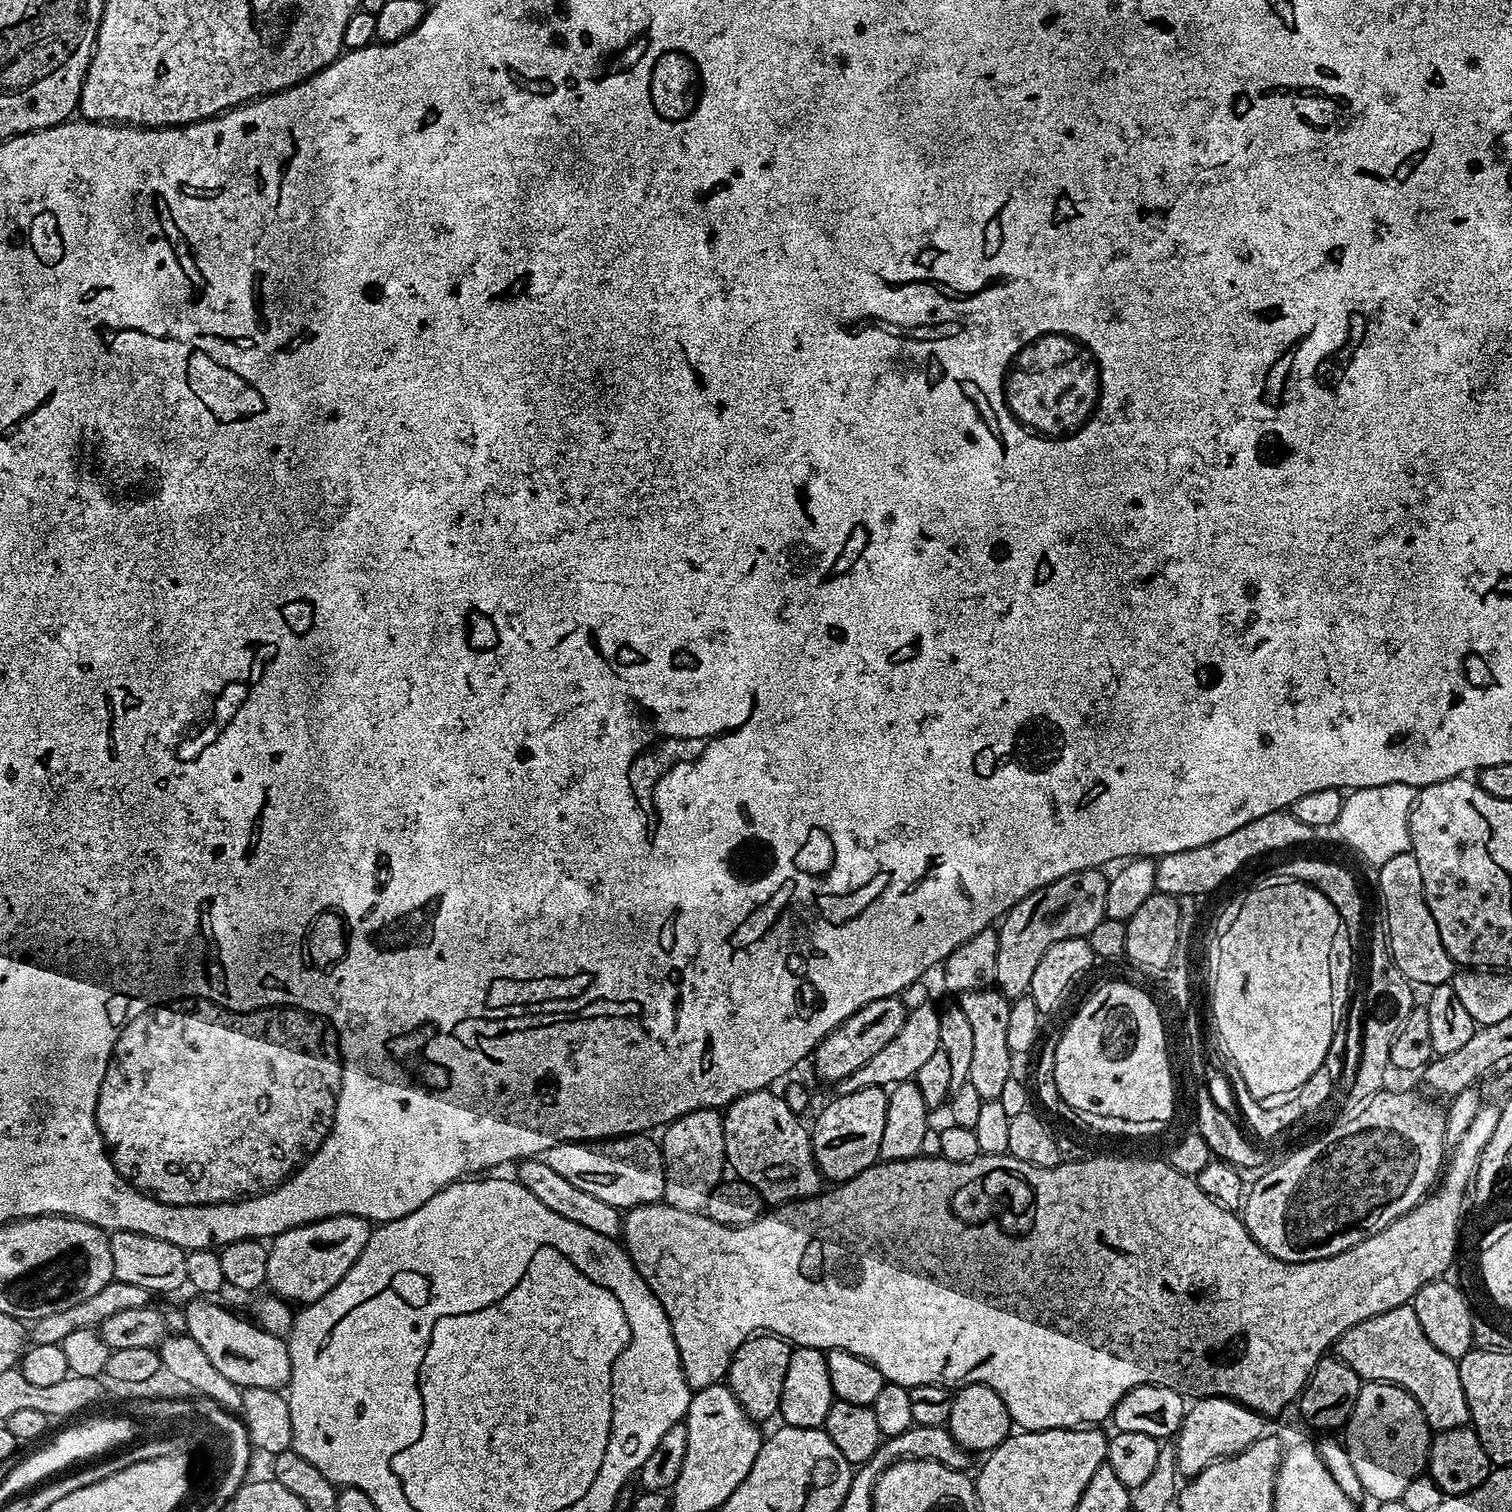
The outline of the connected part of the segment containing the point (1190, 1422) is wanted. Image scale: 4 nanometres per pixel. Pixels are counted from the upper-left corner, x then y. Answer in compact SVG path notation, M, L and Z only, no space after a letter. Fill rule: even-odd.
M1205 1396L1197 1399L1187 1409L1180 1431L1174 1437L1179 1475L1184 1478L1197 1476L1215 1460L1246 1450L1246 1446L1250 1446L1265 1435L1264 1424L1266 1424L1265 1417L1236 1400L1228 1400L1225 1396Z

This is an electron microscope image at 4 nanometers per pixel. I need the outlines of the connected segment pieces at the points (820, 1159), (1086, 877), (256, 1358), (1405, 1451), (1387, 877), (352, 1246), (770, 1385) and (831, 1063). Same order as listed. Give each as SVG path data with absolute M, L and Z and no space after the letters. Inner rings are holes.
M859 1088L853 1092L845 1091L844 1096L832 1100L820 1112L816 1125L811 1125L812 1158L820 1170L820 1175L828 1182L843 1182L854 1178L862 1170L880 1160L882 1130L886 1130L886 1110L888 1109L888 1092L884 1088Z
M1098 868L1078 870L1074 874L1066 874L1066 878L1058 878L1052 884L1034 890L1014 909L1016 916L1016 956L1020 959L1020 988L1027 990L1030 978L1034 978L1034 969L1042 962L1042 954L1054 946L1054 942L1062 942L1066 938L1087 938L1098 926L1098 922L1106 919L1106 890L1109 877Z
M192 1298L183 1309L185 1333L209 1356L210 1362L236 1388L285 1389L292 1379L287 1341L270 1334L251 1319L239 1320L228 1308L215 1304L212 1298Z
M1365 1383L1358 1394L1358 1402L1354 1402L1354 1410L1350 1414L1344 1434L1342 1443L1348 1449L1350 1462L1354 1462L1358 1482L1362 1482L1365 1493L1369 1497L1373 1496L1373 1501L1399 1500L1402 1490L1406 1490L1412 1479L1425 1471L1430 1429L1418 1402L1414 1402L1412 1395L1396 1384Z
M1411 851L1394 854L1390 862L1379 865L1378 872L1380 896L1384 899L1384 916L1388 919L1388 948L1398 970L1402 970L1404 977L1416 986L1449 983L1454 975L1454 965L1450 954L1446 954L1446 946L1442 946L1442 934L1438 934L1434 914L1430 914L1430 906L1426 906L1418 858L1414 858Z
M331 1216L325 1220L315 1220L312 1224L303 1224L278 1234L271 1241L268 1249L267 1287L285 1301L301 1300L299 1303L304 1306L313 1304L334 1286L338 1286L338 1282L342 1282L342 1278L348 1273L350 1266L354 1266L354 1262L358 1262L362 1250L366 1250L366 1242L372 1237L373 1231L373 1225L360 1216Z
M757 1334L744 1341L732 1356L732 1365L728 1367L726 1386L738 1398L742 1410L751 1420L763 1422L780 1411L782 1382L786 1382L786 1368L790 1366L790 1354L793 1345L771 1334Z
M892 998L875 1000L859 1008L850 1018L843 1020L825 1040L820 1041L815 1050L817 1074L824 1080L844 1082L862 1066L866 1066L866 1062L870 1062L870 1058L874 1058L874 1054L878 1054L878 1050L882 1050L882 1046L890 1042L890 1038L894 1038L898 1027L896 1004L897 1001Z

